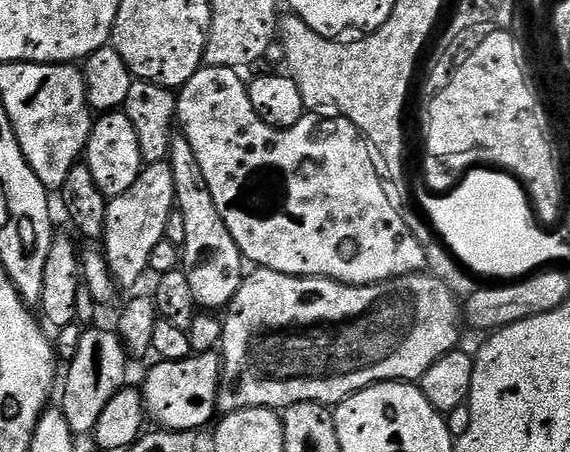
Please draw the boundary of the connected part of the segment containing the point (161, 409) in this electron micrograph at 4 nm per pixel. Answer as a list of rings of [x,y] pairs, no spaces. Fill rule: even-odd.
[[[197,352],[178,362],[156,363],[145,378],[145,412],[153,418],[158,427],[167,430],[200,431],[209,421],[214,421],[213,414],[218,413],[217,393],[221,383],[221,355],[217,352]]]

